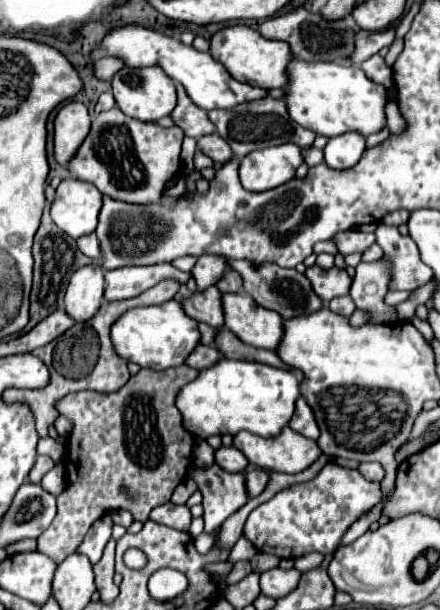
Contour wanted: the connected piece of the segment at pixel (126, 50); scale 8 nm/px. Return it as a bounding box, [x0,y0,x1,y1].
[93,26,267,110]

